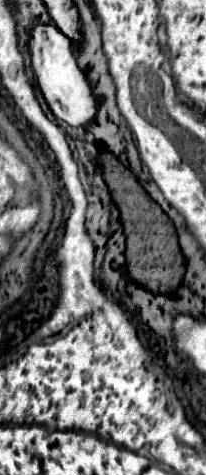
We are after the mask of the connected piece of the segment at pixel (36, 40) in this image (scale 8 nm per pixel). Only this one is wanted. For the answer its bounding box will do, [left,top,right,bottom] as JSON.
[29,21,95,127]

